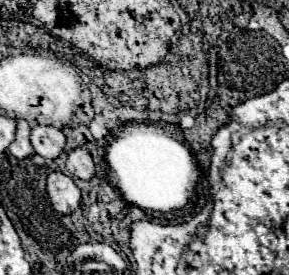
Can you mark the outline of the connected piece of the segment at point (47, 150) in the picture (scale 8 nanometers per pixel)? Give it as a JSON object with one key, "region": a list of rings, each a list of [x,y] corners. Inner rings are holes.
{"region":[[[37,125],[33,127],[33,133],[31,133],[31,145],[35,147],[37,155],[45,159],[57,159],[65,147],[65,135],[55,127]]]}

